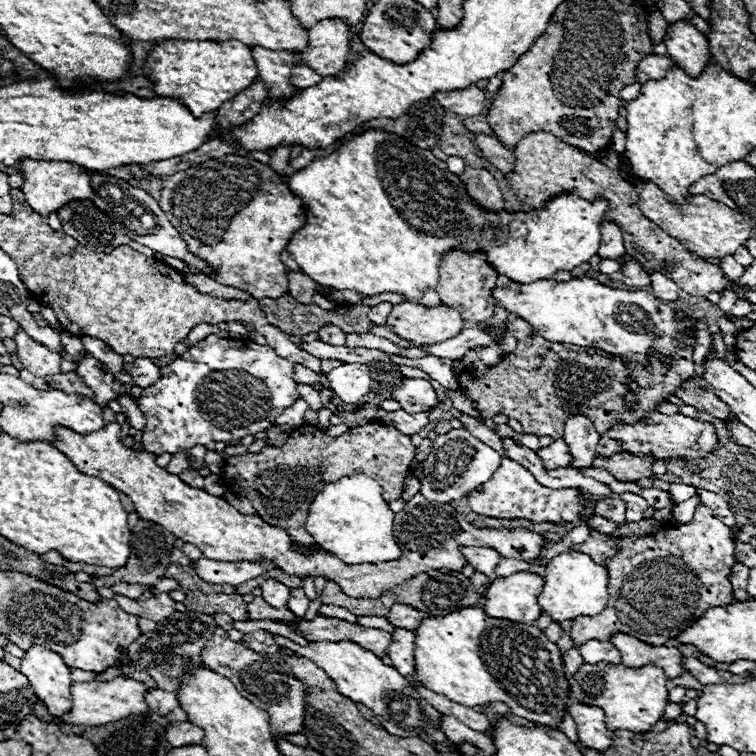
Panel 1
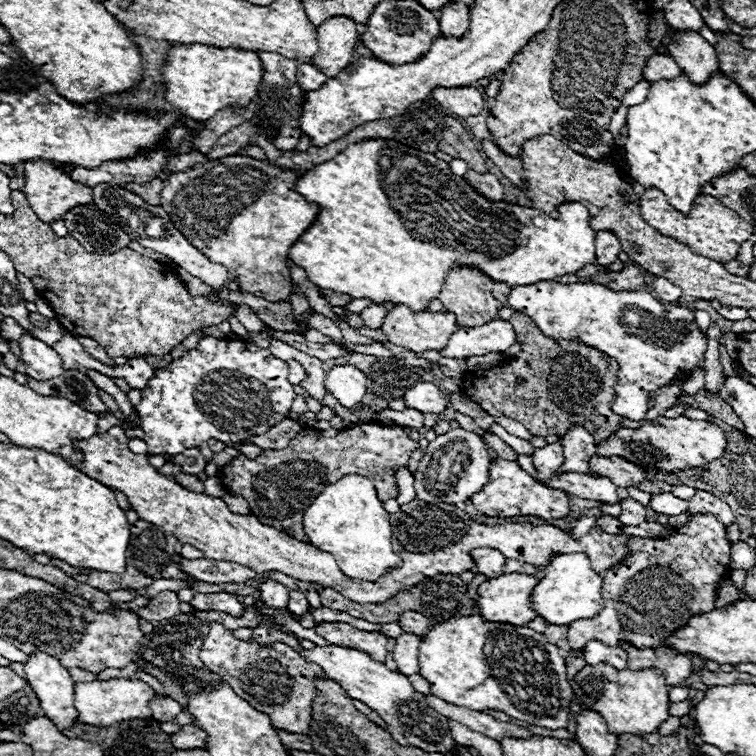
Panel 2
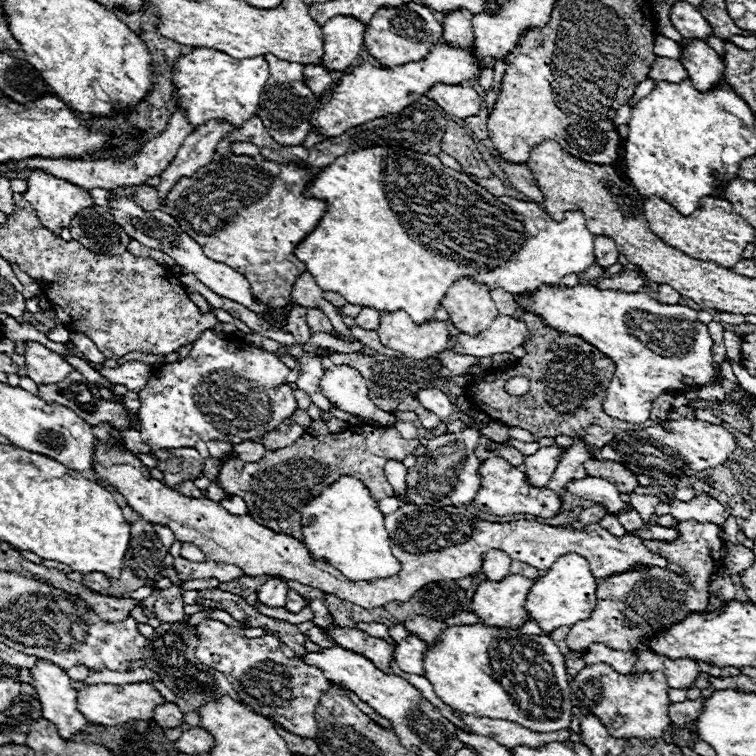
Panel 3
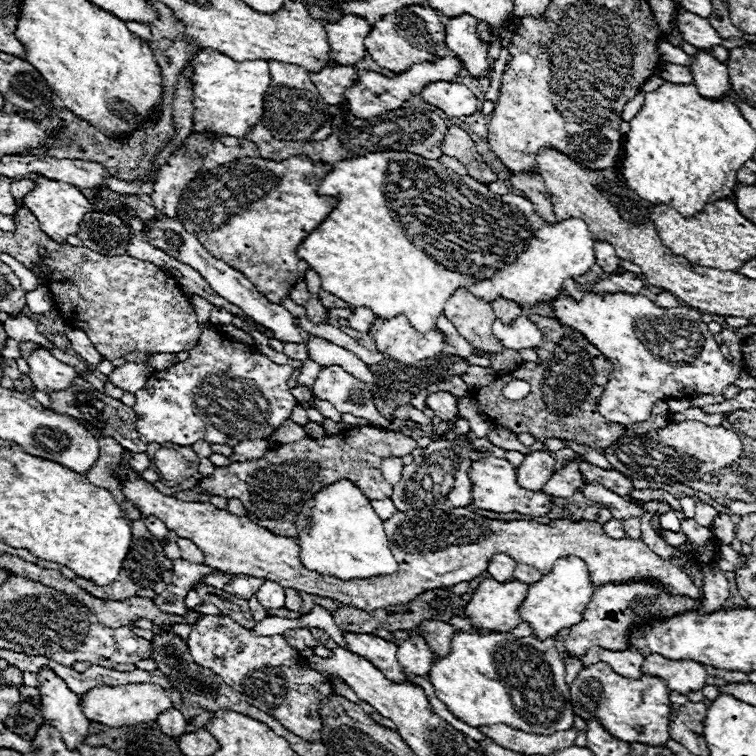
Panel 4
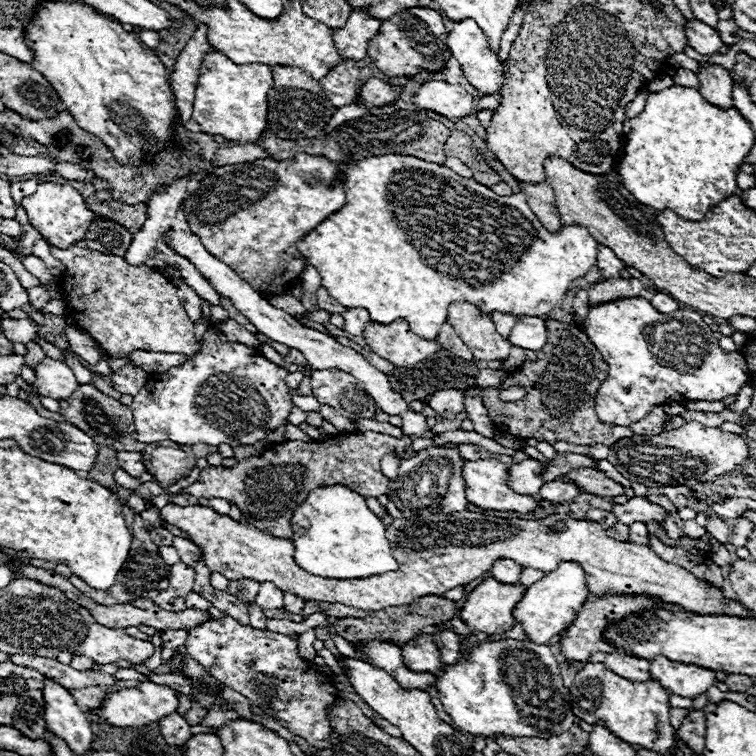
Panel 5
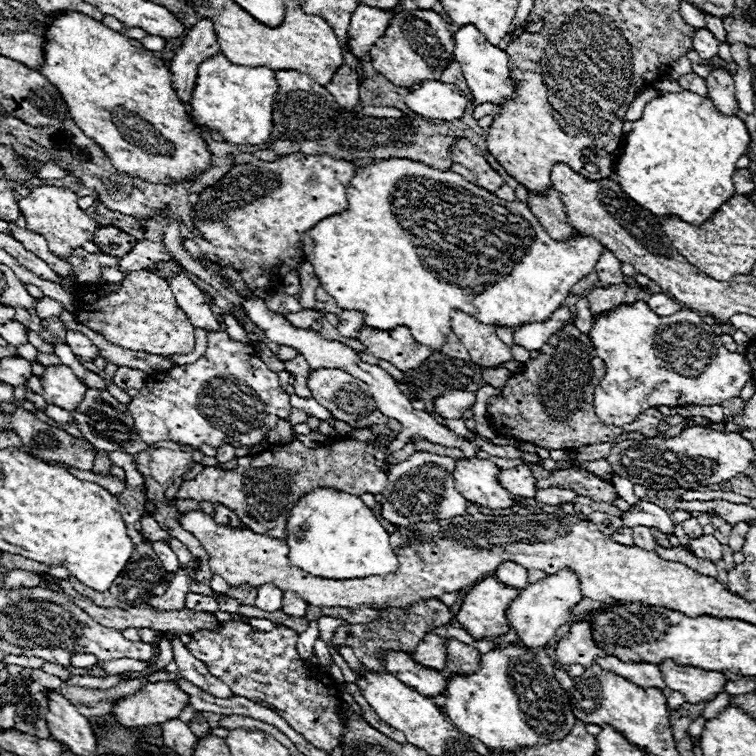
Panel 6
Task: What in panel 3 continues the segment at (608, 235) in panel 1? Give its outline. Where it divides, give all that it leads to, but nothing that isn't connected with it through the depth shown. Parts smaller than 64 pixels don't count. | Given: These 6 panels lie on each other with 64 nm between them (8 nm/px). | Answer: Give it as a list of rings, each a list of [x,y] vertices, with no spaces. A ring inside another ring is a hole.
[[[596,236],[594,246],[596,246],[596,262],[602,268],[608,268],[608,266],[612,266],[612,264],[618,262],[618,248],[616,248],[616,244],[610,238]]]

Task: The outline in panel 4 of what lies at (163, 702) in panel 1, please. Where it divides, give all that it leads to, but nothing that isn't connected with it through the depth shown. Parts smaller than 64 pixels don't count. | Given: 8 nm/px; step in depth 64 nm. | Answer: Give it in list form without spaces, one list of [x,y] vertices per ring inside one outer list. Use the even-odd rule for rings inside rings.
[[[176,708],[162,712],[156,722],[160,724],[160,730],[162,730],[166,736],[170,736],[170,738],[176,738],[176,740],[178,740],[178,738],[182,738],[182,734],[186,734],[188,722],[186,722],[186,718],[182,716],[182,712],[176,710]]]

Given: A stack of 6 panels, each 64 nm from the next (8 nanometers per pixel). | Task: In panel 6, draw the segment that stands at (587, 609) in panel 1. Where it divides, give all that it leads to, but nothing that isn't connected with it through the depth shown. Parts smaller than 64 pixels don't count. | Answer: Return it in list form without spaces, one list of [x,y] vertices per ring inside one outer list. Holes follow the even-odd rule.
[[[560,570],[554,576],[548,576],[544,580],[538,580],[534,584],[528,584],[522,594],[506,608],[506,618],[510,622],[510,628],[518,634],[520,642],[530,648],[544,648],[556,634],[556,630],[566,624],[570,616],[570,608],[576,606],[582,600],[578,578],[570,570]]]

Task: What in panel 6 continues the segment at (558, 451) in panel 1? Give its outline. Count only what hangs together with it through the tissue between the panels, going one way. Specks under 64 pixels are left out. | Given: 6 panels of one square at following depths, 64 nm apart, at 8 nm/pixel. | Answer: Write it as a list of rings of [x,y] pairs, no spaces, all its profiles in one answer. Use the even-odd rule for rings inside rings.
[[[526,466],[502,470],[502,474],[498,476],[498,482],[502,482],[502,486],[506,486],[506,490],[514,494],[514,498],[534,498],[536,494],[536,488],[534,488],[536,480],[532,478]]]

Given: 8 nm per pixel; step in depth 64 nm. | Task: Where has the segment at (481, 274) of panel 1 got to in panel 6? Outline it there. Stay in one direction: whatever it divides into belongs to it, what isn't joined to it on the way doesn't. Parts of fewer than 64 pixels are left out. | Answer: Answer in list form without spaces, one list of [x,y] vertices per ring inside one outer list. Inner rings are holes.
[[[452,310],[450,324],[452,324],[452,332],[468,350],[470,360],[476,366],[496,370],[512,360],[510,348],[496,336],[496,332],[490,326],[476,322],[472,316],[460,310]]]

